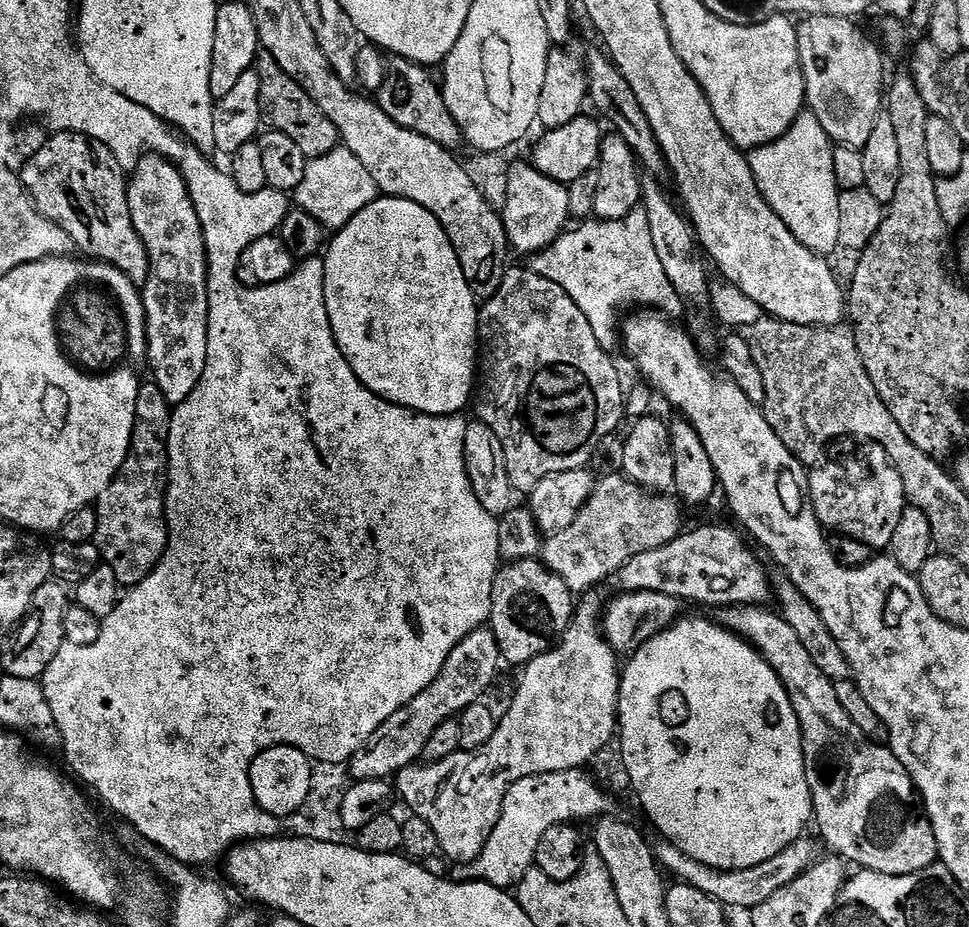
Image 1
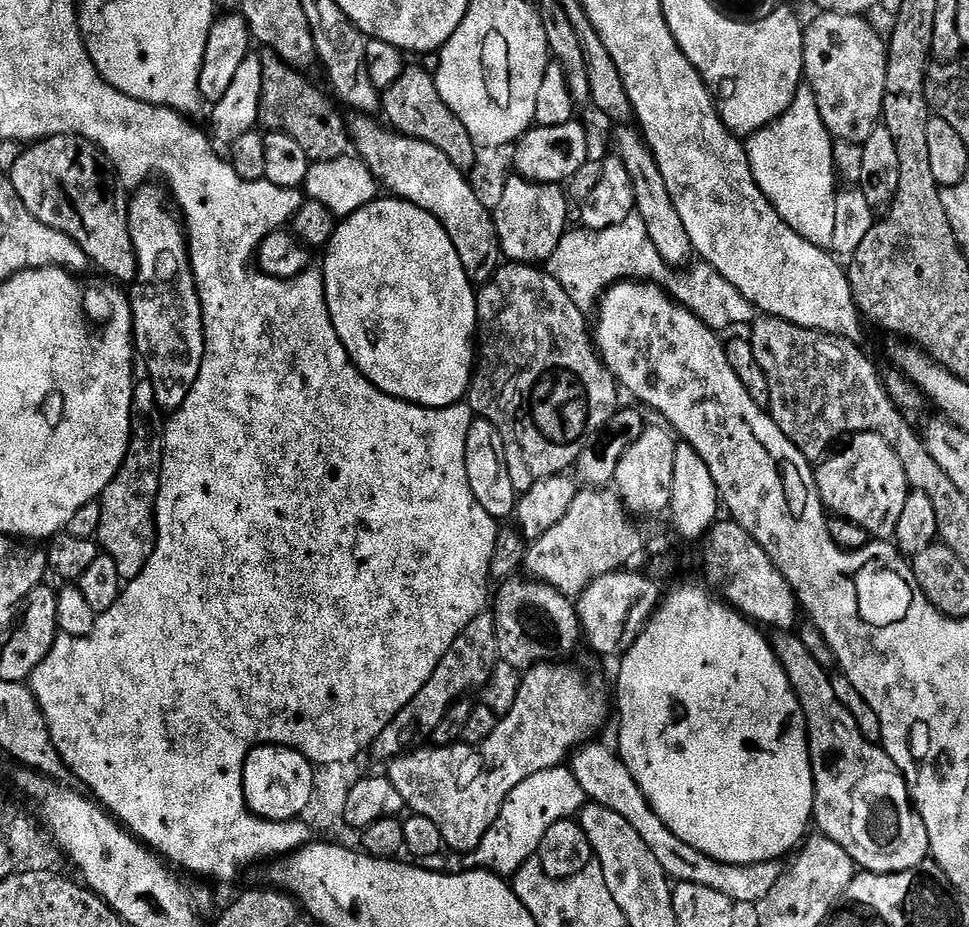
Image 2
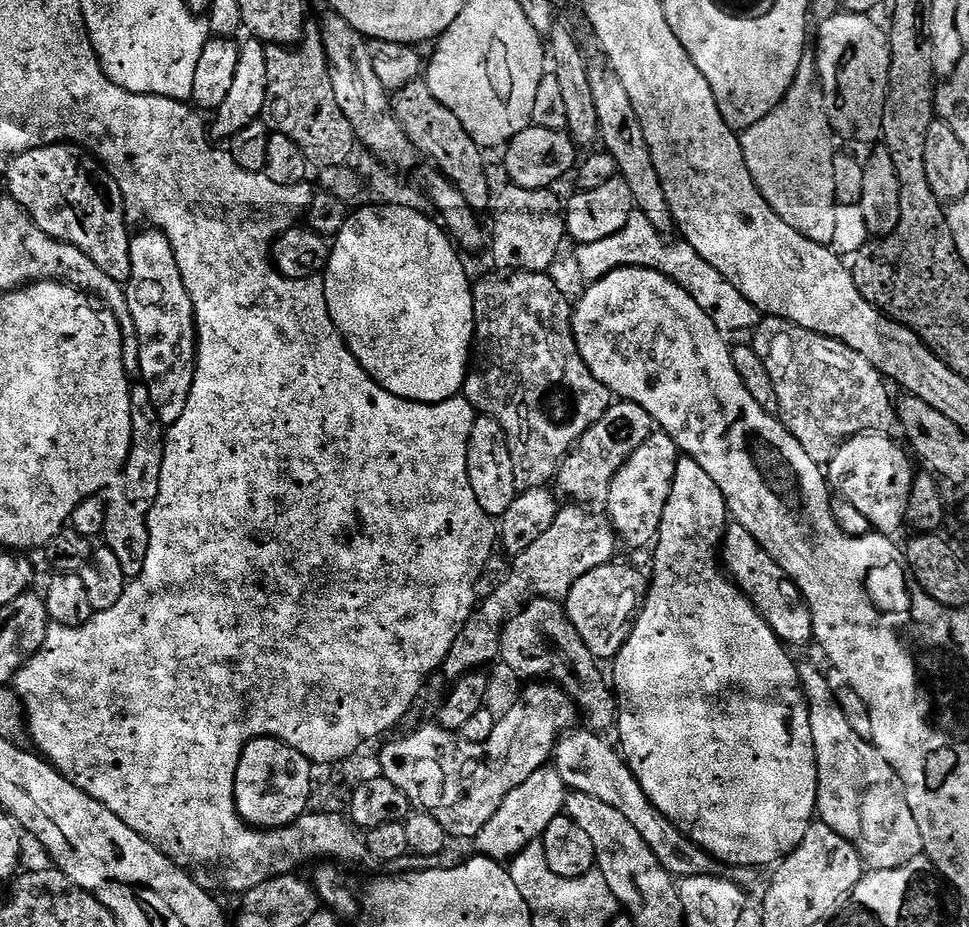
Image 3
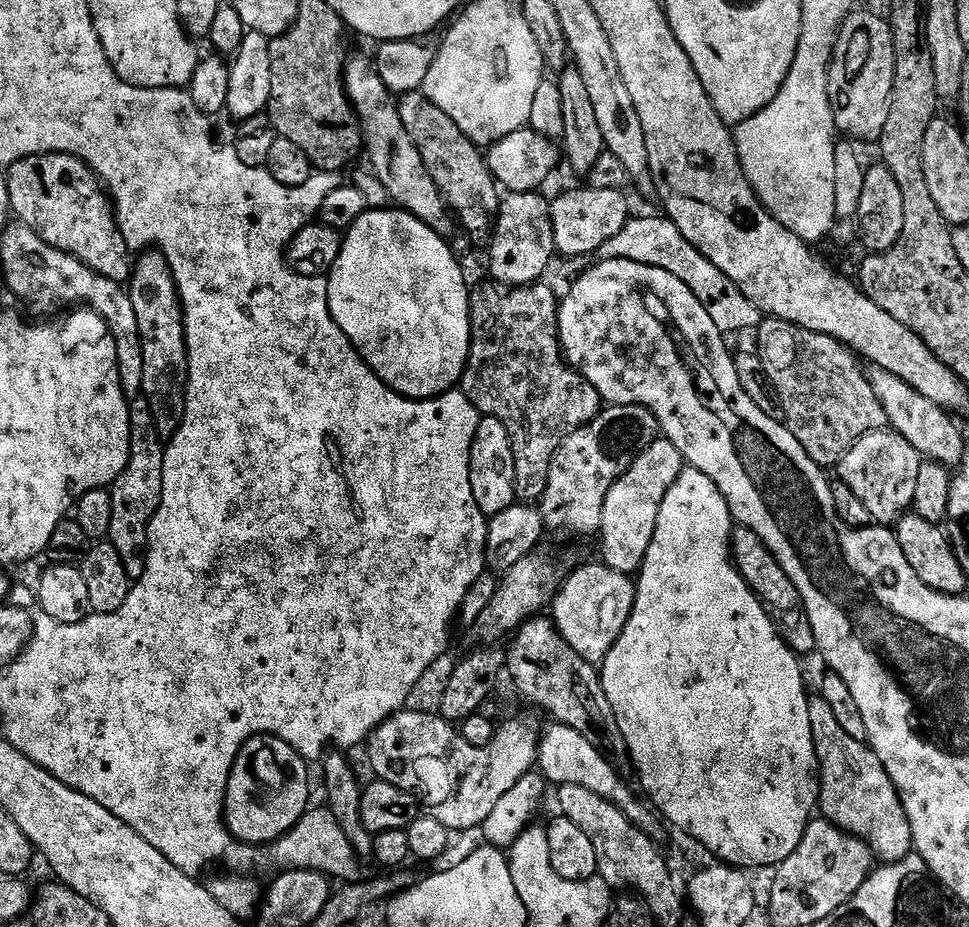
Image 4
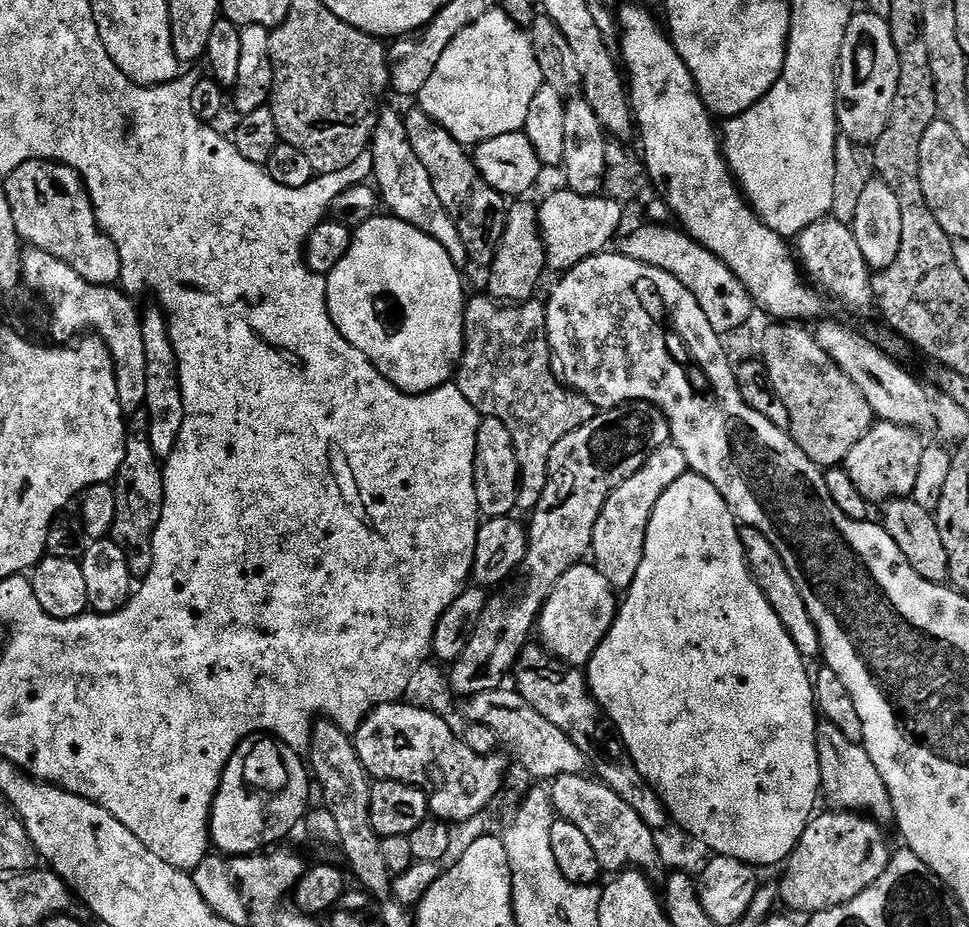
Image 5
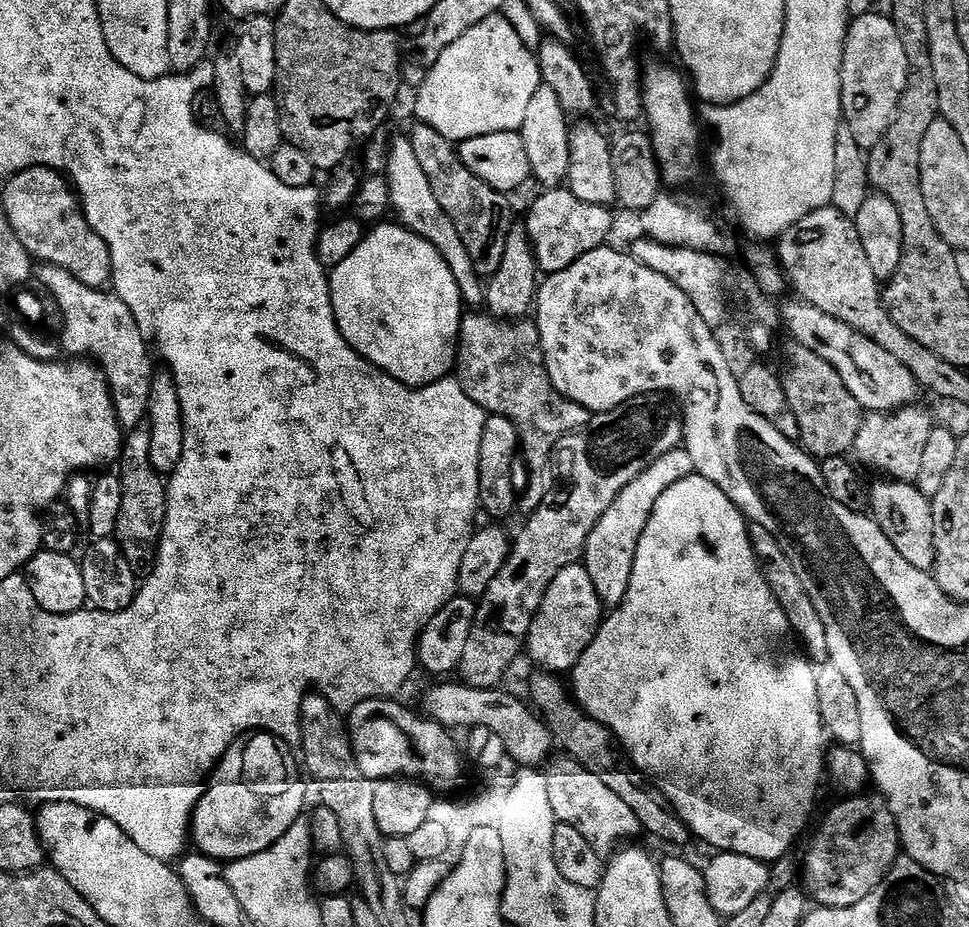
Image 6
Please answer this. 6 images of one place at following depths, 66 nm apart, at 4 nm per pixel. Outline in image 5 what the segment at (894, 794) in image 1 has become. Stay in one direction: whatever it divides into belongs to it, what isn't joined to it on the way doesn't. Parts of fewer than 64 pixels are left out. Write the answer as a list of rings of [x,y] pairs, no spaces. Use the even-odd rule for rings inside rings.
[[[820,722],[816,725],[816,749],[820,763],[820,790],[833,809],[858,812],[877,822],[893,819],[886,782],[882,782],[882,774],[878,774],[874,762],[870,762],[870,754],[866,754],[863,743],[846,738],[838,726]]]

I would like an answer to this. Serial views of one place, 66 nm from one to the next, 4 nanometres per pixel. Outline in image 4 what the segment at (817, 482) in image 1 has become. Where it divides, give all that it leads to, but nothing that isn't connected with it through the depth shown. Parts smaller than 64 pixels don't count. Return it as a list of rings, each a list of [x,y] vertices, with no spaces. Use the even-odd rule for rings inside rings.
[[[891,430],[867,432],[855,440],[848,453],[840,459],[838,480],[854,492],[854,498],[858,498],[866,510],[870,510],[877,525],[892,526],[912,507],[921,463],[920,452],[914,450],[902,434]]]

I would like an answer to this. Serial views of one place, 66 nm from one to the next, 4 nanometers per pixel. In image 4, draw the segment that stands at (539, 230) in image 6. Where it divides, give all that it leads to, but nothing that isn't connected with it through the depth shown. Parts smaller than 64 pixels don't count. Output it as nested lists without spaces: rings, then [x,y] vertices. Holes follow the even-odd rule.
[[[587,186],[576,188],[573,192],[564,192],[557,200],[551,201],[552,225],[554,226],[554,242],[556,251],[564,256],[588,256],[599,253],[600,247],[618,230],[628,225],[628,200],[619,188],[614,190],[594,190]]]

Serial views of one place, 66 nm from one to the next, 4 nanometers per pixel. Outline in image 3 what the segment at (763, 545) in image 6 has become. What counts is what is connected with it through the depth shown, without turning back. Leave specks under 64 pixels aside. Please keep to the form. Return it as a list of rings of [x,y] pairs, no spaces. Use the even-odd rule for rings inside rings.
[[[732,522],[725,528],[722,567],[732,583],[744,593],[744,597],[760,611],[760,617],[775,630],[781,644],[797,650],[796,648],[804,648],[808,643],[813,643],[812,612],[803,594],[796,583],[780,569],[778,562],[774,562],[774,558],[766,554],[766,550],[756,541],[754,534],[746,530],[746,526]]]

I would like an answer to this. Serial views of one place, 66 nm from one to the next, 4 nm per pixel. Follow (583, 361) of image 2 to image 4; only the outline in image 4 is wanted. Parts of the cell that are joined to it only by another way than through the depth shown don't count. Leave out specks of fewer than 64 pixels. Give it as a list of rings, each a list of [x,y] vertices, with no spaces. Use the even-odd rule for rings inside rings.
[[[544,282],[508,287],[487,283],[477,288],[475,285],[468,297],[472,345],[464,368],[462,391],[481,416],[493,416],[506,426],[514,450],[516,497],[521,503],[533,503],[543,497],[552,459],[564,439],[589,424],[602,411],[602,401],[598,390],[594,390],[594,386],[564,359],[558,334],[558,292],[556,296],[555,290],[547,288]]]

